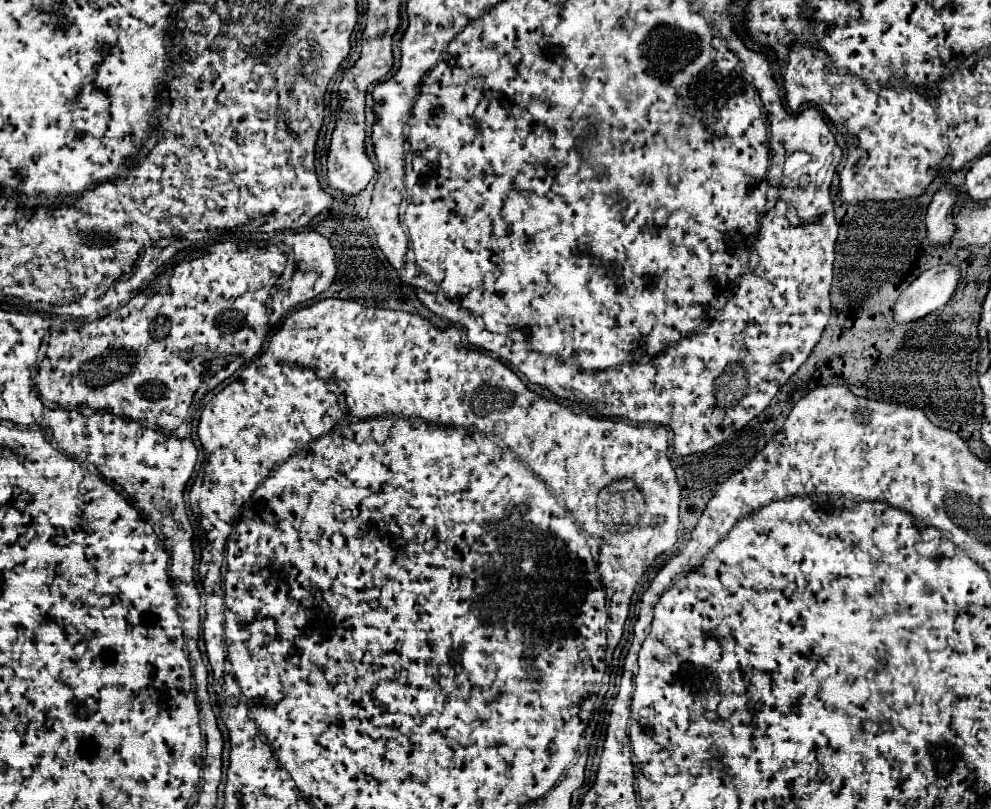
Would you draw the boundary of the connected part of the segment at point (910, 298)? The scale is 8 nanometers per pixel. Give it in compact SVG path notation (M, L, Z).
M944 263L920 273L894 303L894 321L910 323L944 307L960 281L960 269Z

